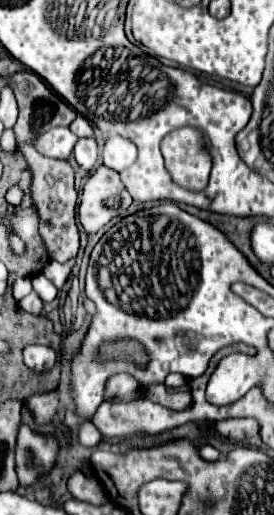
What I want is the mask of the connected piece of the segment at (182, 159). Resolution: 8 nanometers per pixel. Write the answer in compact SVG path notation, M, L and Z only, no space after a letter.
M179 128L161 142L165 168L171 180L191 192L207 186L211 156L205 154L203 138L193 128Z

